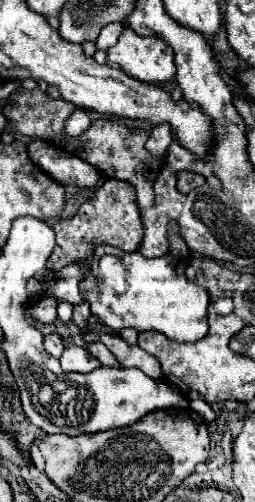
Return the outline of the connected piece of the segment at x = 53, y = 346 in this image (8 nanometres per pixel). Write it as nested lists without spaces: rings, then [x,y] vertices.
[[[46,334],[44,336],[44,348],[48,354],[52,354],[54,358],[60,358],[62,350],[64,350],[64,344],[62,344],[62,338],[58,334]]]

